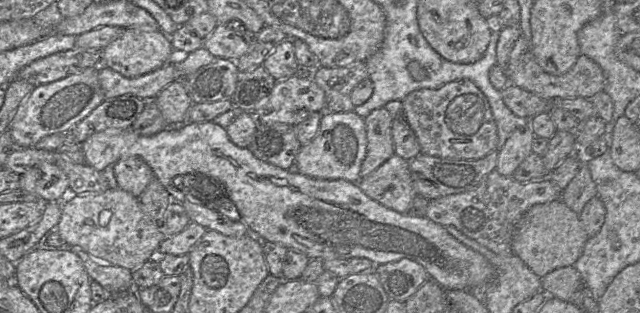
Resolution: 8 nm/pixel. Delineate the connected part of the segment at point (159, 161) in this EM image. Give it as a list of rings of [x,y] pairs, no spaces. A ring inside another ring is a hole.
[[[213,121],[186,122],[179,130],[164,129],[152,136],[138,135],[131,128],[110,129],[91,135],[81,143],[81,147],[85,163],[100,172],[109,172],[110,168],[122,158],[141,157],[151,167],[155,177],[166,188],[173,201],[180,203],[186,200],[205,201],[224,209],[219,199],[226,197],[228,202],[237,207],[241,216],[240,221],[245,223],[248,230],[261,241],[275,242],[287,249],[298,250],[309,259],[350,260],[359,257],[368,258],[379,265],[407,258],[421,264],[430,279],[443,289],[469,289],[483,285],[494,274],[493,266],[483,255],[459,242],[445,227],[426,216],[411,216],[389,209],[367,196],[356,182],[313,178],[260,160],[247,147],[241,148],[235,145],[226,129]]]

